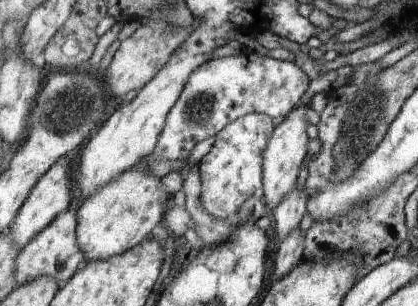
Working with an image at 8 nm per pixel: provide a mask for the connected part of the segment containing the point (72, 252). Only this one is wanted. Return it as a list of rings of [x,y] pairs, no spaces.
[[[68,210],[60,214],[46,230],[34,236],[34,240],[20,252],[19,258],[16,258],[16,288],[43,276],[52,276],[62,284],[75,277],[86,262],[86,256],[80,250],[79,238],[76,234],[77,226],[78,214]]]

